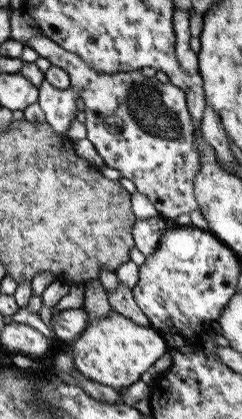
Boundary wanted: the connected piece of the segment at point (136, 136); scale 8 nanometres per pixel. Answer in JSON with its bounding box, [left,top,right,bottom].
[23,35,200,219]

